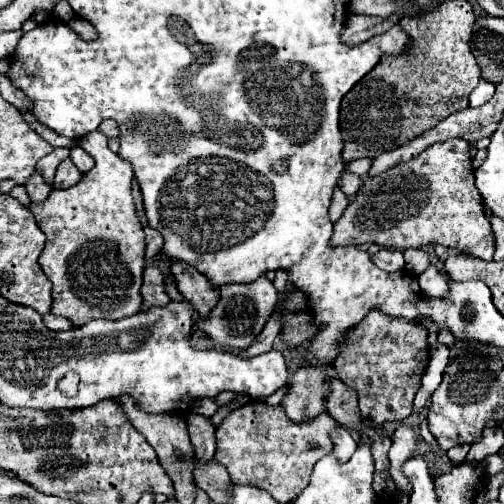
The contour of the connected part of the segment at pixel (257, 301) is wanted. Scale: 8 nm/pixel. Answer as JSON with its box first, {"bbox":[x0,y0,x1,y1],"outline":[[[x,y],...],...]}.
{"bbox":[197,276,277,350],"outline":[[[261,276],[249,284],[225,284],[219,288],[219,302],[211,308],[207,318],[199,318],[197,328],[215,344],[227,350],[245,350],[263,330],[269,314],[277,304],[277,290],[271,280]]]}

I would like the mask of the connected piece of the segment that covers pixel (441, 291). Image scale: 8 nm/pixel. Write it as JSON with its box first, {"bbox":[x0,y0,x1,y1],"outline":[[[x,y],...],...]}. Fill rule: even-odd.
{"bbox":[419,266,449,298],"outline":[[[431,266],[427,268],[421,276],[419,276],[419,288],[427,298],[447,298],[449,294],[449,286],[447,286],[447,278],[445,274]]]}

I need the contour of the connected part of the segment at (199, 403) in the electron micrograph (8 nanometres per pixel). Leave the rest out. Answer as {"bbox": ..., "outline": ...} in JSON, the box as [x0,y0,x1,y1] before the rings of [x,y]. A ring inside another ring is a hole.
{"bbox":[193,398,219,418],"outline":[[[201,398],[201,400],[195,400],[195,404],[193,404],[193,410],[195,410],[195,412],[205,414],[205,416],[209,416],[209,418],[215,414],[217,408],[219,408],[219,406],[213,402],[213,398]]]}

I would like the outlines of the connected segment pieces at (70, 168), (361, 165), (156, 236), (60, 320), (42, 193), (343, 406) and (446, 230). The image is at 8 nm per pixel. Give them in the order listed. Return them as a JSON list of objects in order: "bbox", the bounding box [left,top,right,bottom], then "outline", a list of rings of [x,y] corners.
[{"bbox":[55,158,81,188],"outline":[[[67,158],[59,164],[57,174],[55,174],[55,188],[69,188],[73,184],[77,184],[81,180],[81,172],[79,168]]]},{"bbox":[345,158,371,176],"outline":[[[359,158],[359,160],[351,160],[351,164],[347,162],[347,164],[345,164],[345,170],[349,170],[349,172],[355,172],[355,174],[363,176],[363,174],[369,170],[369,166],[371,166],[371,160]]]},{"bbox":[143,226,163,260],"outline":[[[145,226],[143,230],[145,230],[145,236],[147,236],[145,256],[147,256],[147,260],[153,260],[161,252],[161,248],[163,248],[163,236],[157,230],[149,228],[149,226]]]},{"bbox":[43,314,73,330],"outline":[[[45,314],[45,316],[43,316],[43,320],[45,320],[47,328],[51,328],[51,330],[69,330],[69,328],[73,328],[71,320],[67,320],[67,318],[63,318],[63,316]]]},{"bbox":[25,172,51,204],"outline":[[[35,172],[35,174],[29,178],[29,184],[25,184],[25,188],[27,188],[27,194],[29,194],[29,198],[31,198],[31,204],[41,204],[41,202],[45,202],[45,198],[47,198],[49,192],[51,192],[49,184],[45,184],[45,180],[41,180],[39,172]]]},{"bbox":[325,378,367,430],"outline":[[[327,378],[329,384],[329,396],[325,400],[327,412],[345,426],[351,426],[355,430],[365,428],[367,424],[359,416],[359,406],[357,406],[357,392],[353,388],[347,388],[341,380],[337,378]]]},{"bbox":[331,138,495,260],"outline":[[[461,138],[437,142],[417,158],[401,162],[389,172],[369,180],[333,224],[331,244],[379,244],[397,250],[441,244],[457,248],[467,256],[493,260],[495,238],[485,216],[481,194],[475,188],[469,142]]]}]

